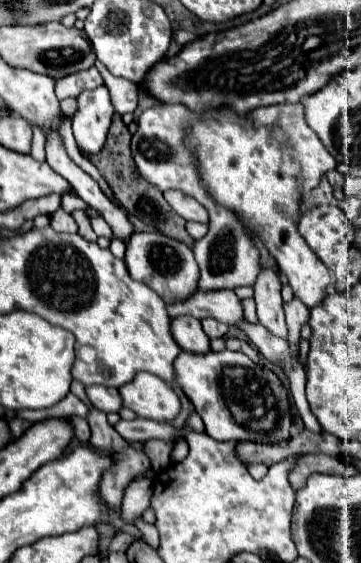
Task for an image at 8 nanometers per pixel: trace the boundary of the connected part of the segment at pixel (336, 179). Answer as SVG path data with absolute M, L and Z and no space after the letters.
M333 168L333 170L329 170L325 176L327 176L327 180L331 182L331 186L335 188L335 196L337 196L339 200L343 200L343 198L345 198L345 196L343 196L343 182L345 182L343 174L341 174L337 168Z

